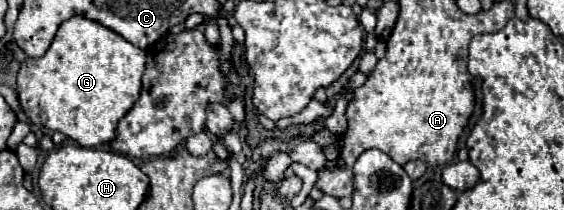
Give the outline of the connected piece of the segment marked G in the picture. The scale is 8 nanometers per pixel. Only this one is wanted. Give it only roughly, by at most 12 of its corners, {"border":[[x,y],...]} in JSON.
{"border":[[86,16],[18,72],[30,124],[94,148],[146,54]]}

